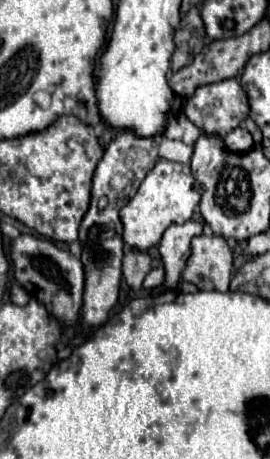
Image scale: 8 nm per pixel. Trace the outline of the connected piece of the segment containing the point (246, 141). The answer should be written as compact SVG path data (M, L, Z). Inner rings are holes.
M236 127L236 129L232 129L232 133L226 135L224 143L226 143L226 147L230 151L244 153L244 151L248 151L252 147L252 135L244 127Z

